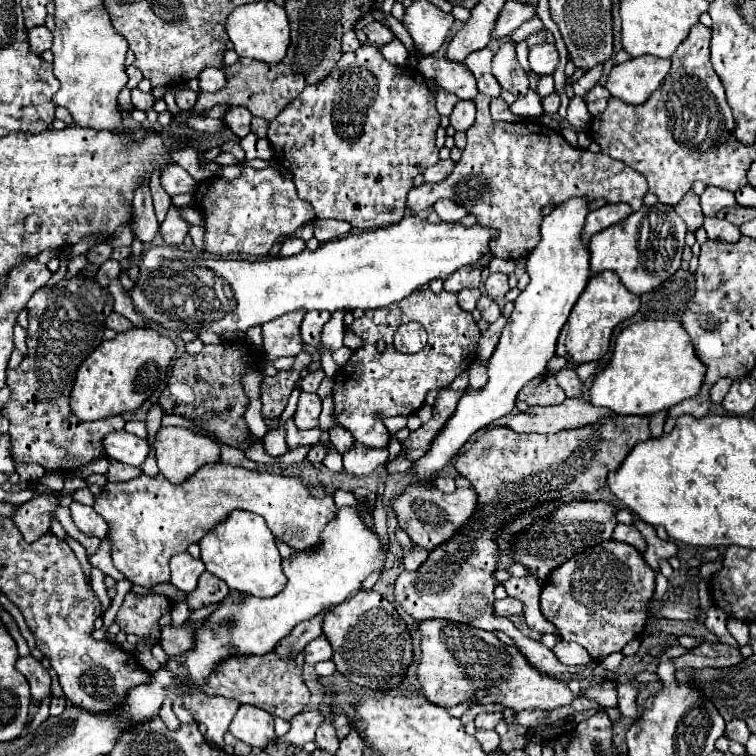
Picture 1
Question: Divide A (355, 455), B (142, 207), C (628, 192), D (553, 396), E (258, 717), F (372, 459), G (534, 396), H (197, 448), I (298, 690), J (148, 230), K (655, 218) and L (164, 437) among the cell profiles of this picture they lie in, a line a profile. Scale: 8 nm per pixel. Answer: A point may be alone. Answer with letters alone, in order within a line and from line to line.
A F
B J
C
D G
E
H L
I
K

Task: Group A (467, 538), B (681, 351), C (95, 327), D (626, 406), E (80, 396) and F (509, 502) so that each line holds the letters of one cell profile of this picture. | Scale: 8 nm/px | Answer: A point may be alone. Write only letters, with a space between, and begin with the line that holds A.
A F
B D
C
E

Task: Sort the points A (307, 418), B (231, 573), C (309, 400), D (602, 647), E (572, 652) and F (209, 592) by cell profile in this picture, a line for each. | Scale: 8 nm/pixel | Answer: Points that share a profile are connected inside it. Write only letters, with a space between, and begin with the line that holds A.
A C
B
D
E
F

